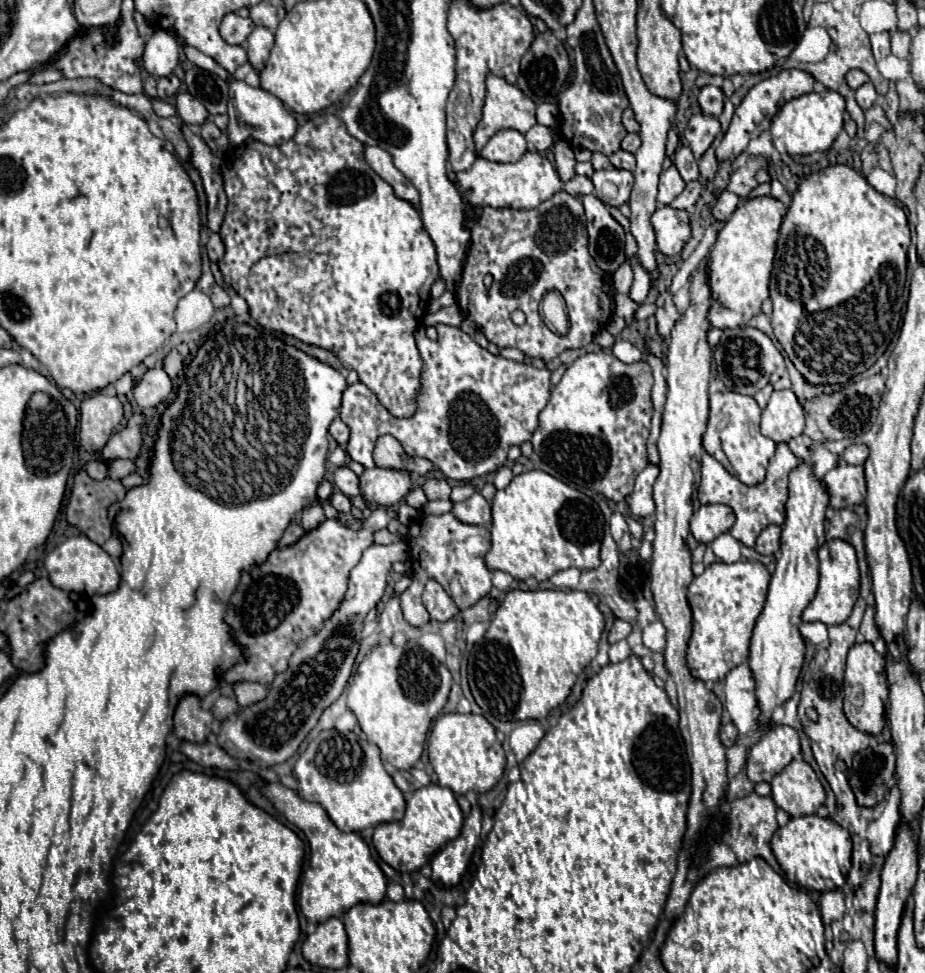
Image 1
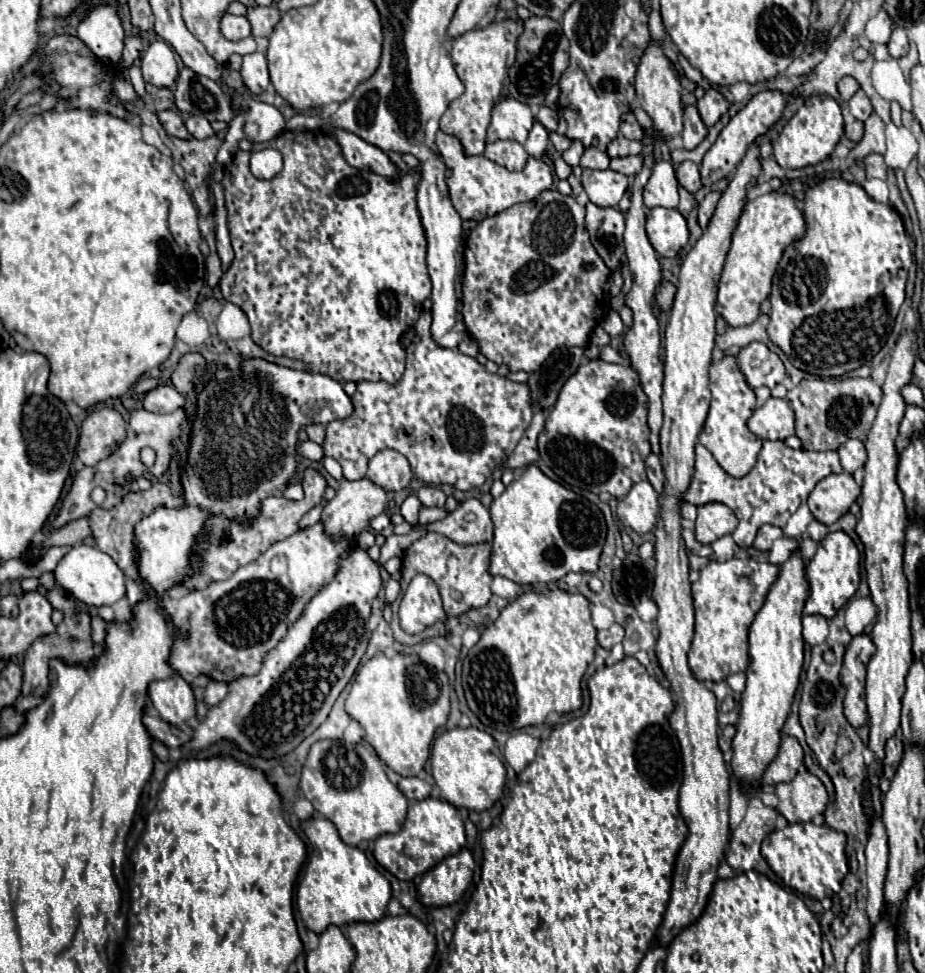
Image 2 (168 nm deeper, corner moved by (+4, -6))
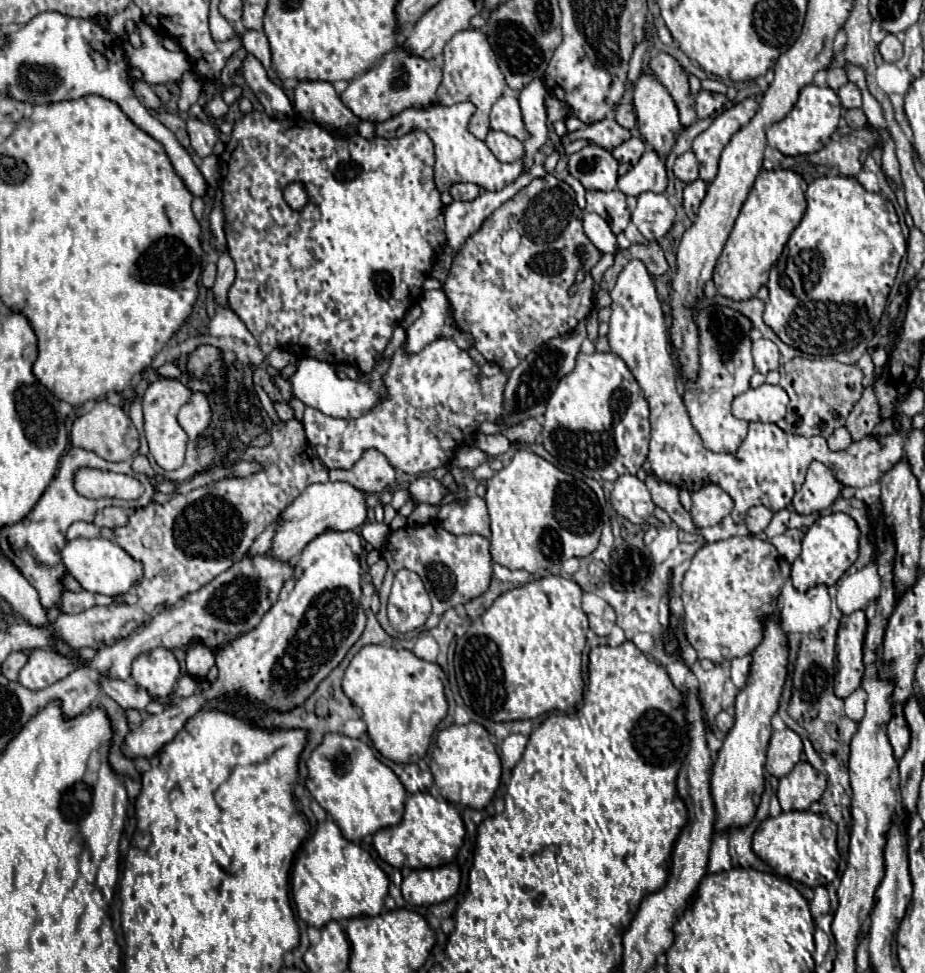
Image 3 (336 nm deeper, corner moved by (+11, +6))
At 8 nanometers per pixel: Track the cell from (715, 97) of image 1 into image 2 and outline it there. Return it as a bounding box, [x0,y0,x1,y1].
[698,88,730,128]

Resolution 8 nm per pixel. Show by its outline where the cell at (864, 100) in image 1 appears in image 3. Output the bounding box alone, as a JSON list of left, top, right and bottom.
[837,82,861,108]

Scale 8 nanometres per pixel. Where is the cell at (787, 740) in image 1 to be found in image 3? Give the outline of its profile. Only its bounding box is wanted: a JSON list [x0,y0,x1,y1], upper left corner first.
[765,728,801,778]

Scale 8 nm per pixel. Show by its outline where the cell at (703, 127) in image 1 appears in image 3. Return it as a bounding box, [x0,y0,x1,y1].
[647,54,697,128]

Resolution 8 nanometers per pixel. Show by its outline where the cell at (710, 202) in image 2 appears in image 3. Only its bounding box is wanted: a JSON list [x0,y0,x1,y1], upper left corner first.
[683,178,707,220]

